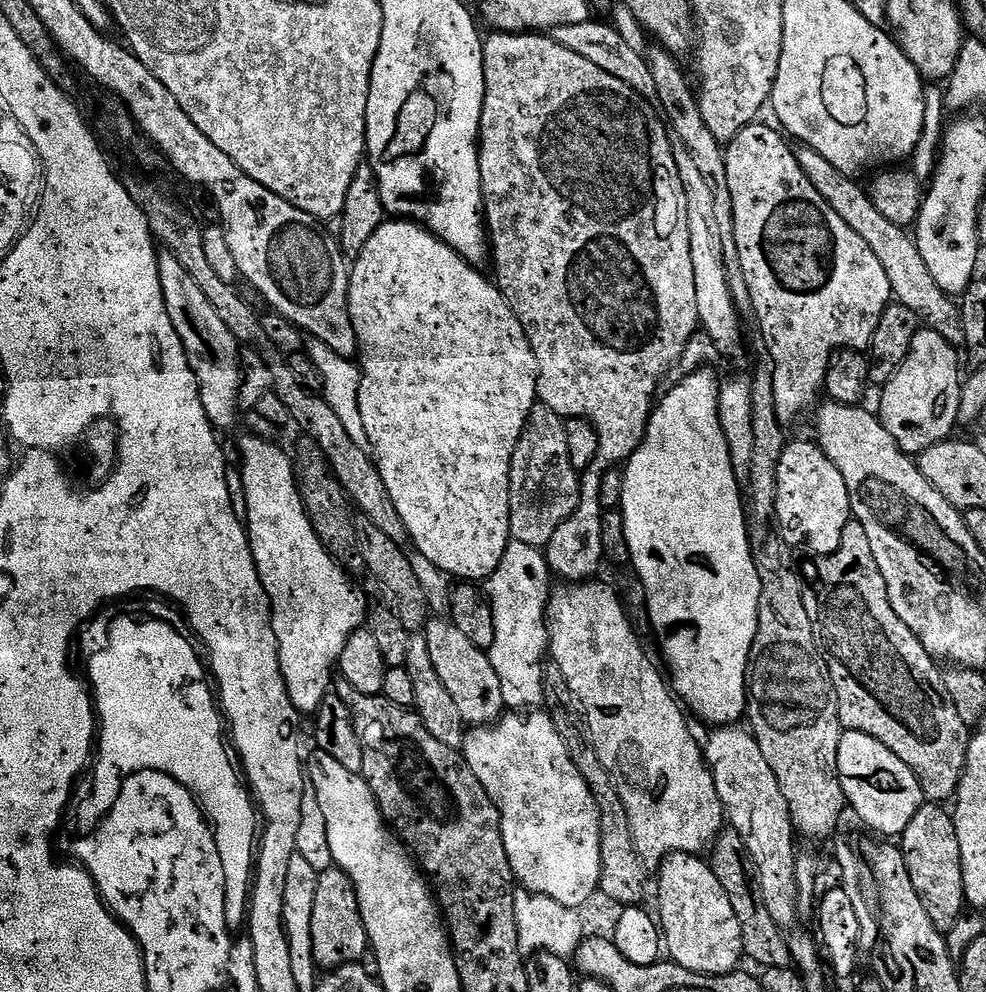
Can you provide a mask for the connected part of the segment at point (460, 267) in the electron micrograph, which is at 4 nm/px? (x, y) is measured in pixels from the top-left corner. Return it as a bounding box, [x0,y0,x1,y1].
[348,218,540,582]

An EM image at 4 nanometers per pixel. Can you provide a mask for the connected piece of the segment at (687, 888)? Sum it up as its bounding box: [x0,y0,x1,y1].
[658,852,745,976]

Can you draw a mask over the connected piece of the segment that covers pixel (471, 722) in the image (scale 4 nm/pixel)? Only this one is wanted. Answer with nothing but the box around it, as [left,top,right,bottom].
[422,619,506,726]

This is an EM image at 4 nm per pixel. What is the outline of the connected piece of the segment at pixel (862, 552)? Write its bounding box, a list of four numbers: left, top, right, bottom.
[802,520,970,802]

